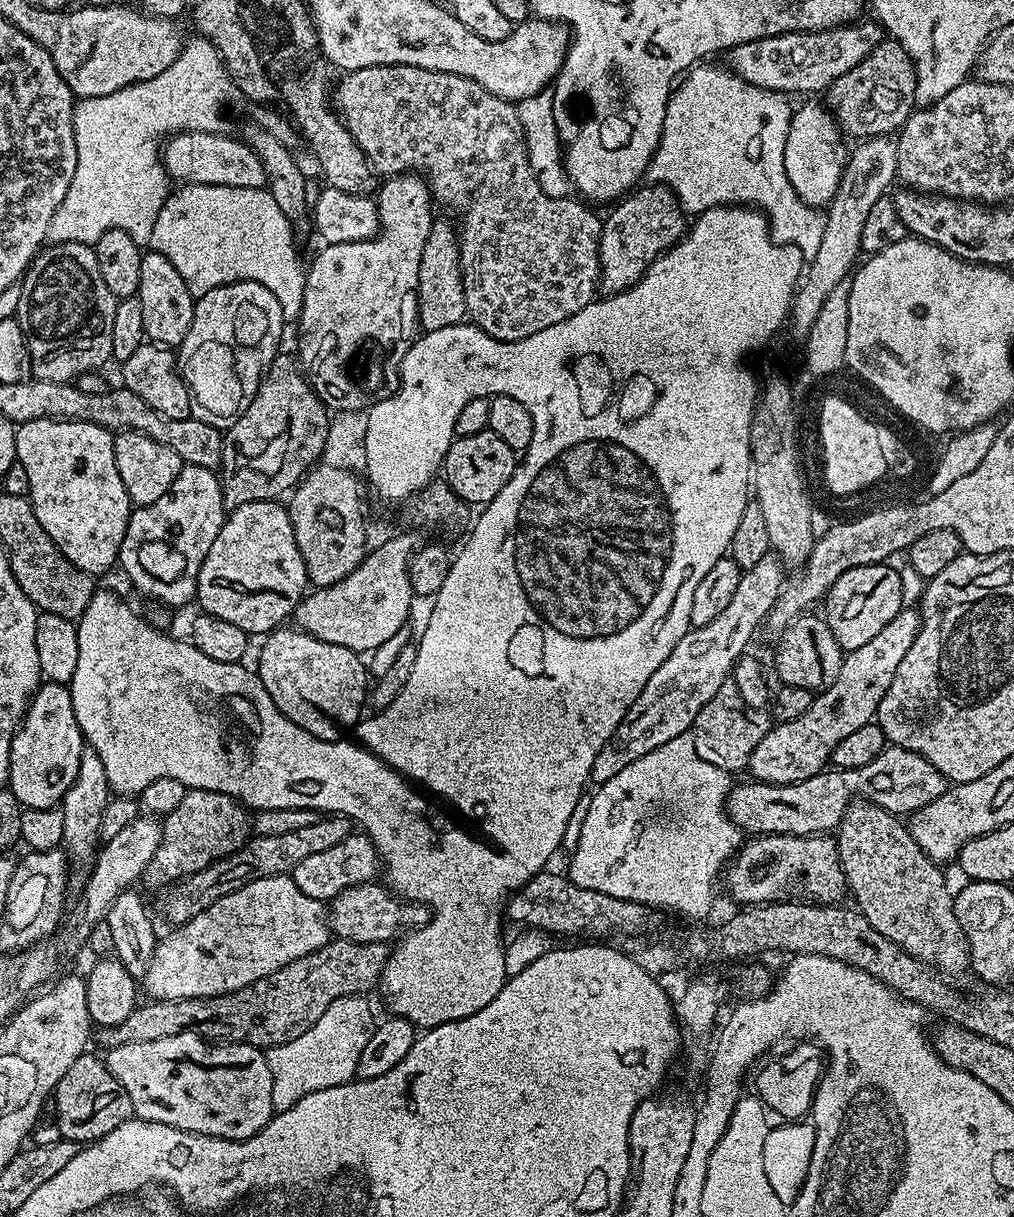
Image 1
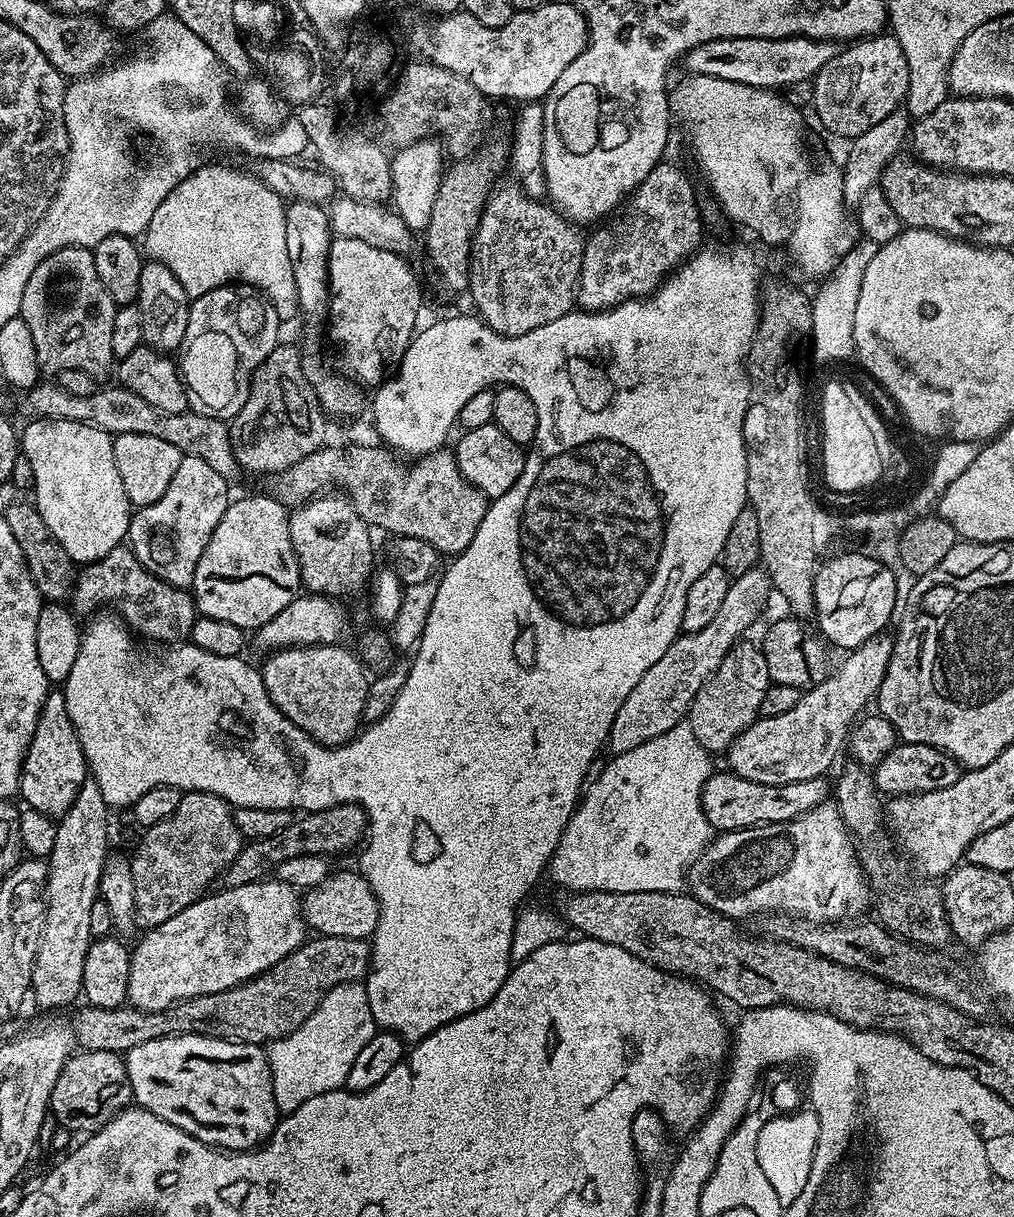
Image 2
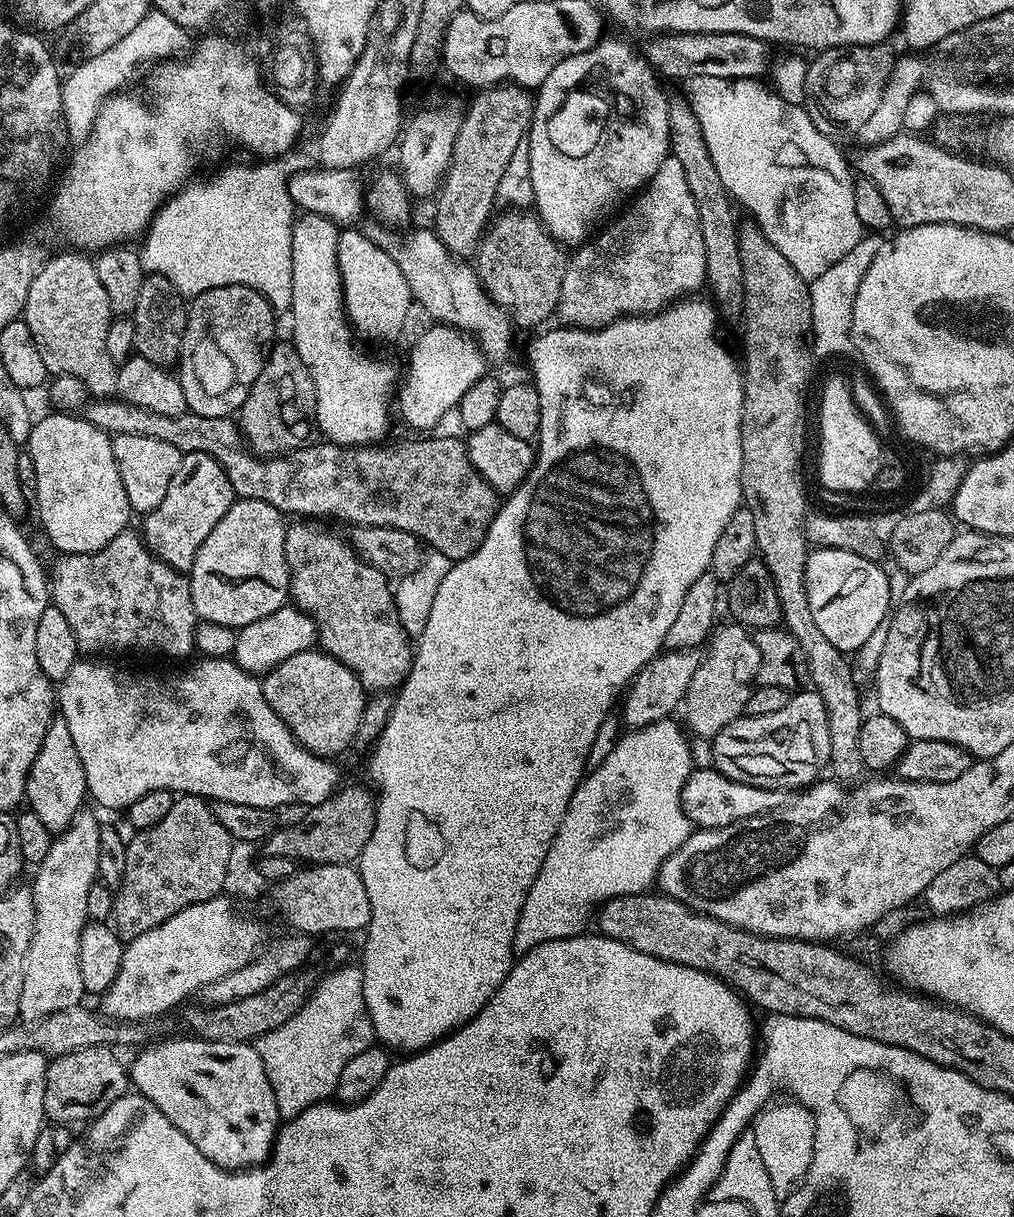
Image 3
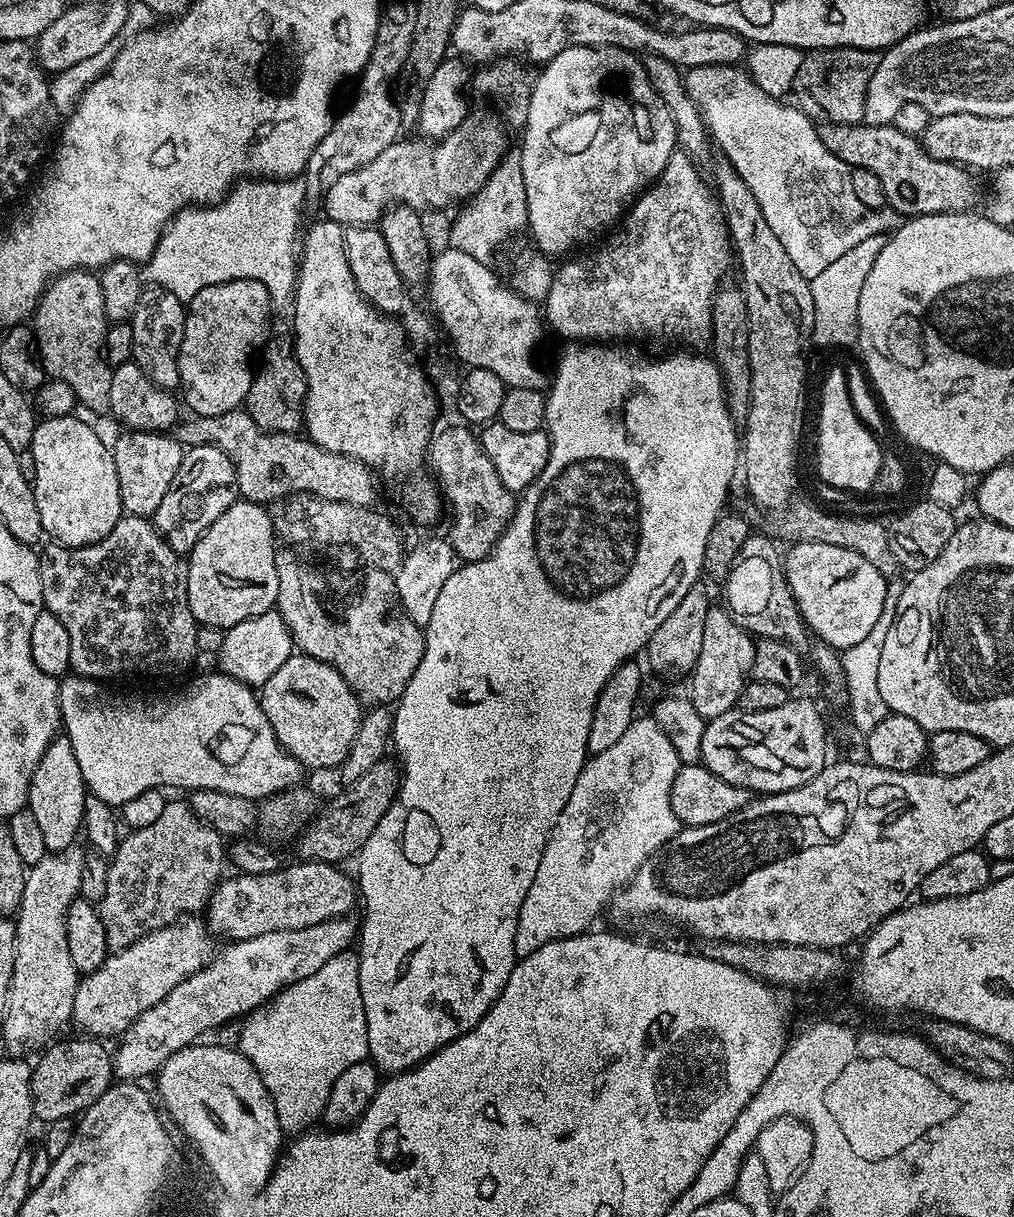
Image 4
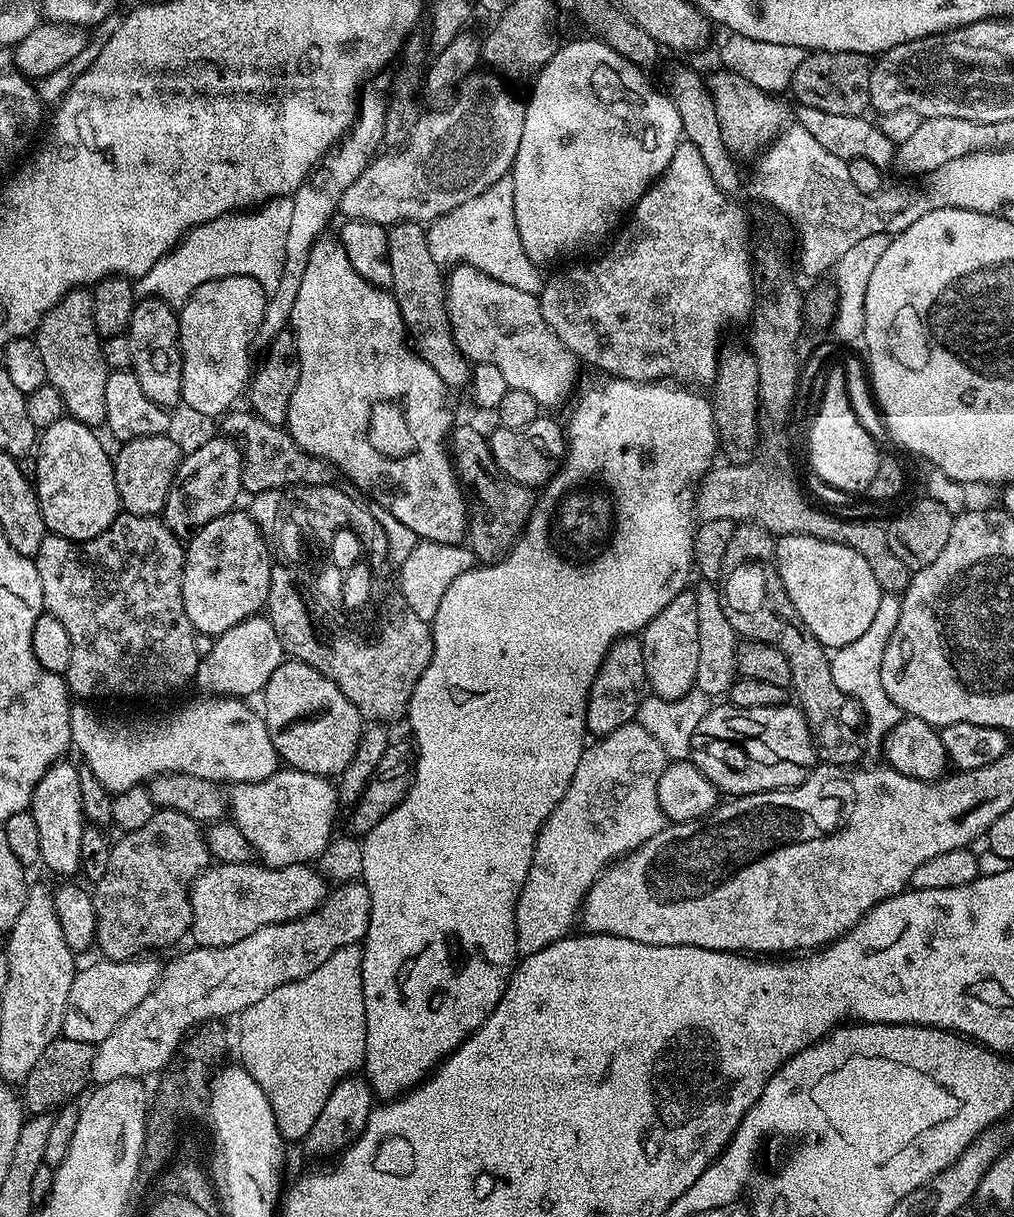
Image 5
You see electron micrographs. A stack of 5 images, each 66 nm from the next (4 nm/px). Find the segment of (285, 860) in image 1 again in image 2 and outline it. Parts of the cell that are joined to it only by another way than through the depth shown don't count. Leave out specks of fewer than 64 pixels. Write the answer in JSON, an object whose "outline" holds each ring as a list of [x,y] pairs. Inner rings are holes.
{"outline":[[[339,804],[333,808],[312,810],[309,816],[293,819],[279,834],[261,840],[249,840],[240,849],[234,862],[223,873],[222,880],[227,887],[238,887],[252,881],[261,881],[275,873],[281,860],[299,856],[322,856],[333,858],[339,852],[348,852],[356,843],[365,839],[368,830],[368,817],[358,804]]]}

